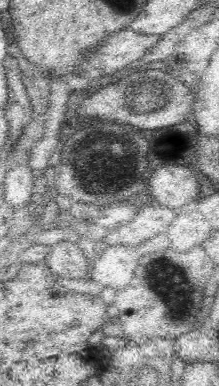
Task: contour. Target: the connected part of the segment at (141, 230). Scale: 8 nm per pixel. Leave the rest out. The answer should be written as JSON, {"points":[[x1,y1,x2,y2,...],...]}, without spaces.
{"points":[[146,206,140,214,136,214,136,218,130,224,120,226,118,230,110,230,106,236,106,244,136,246,150,236,158,236,160,232,168,236,168,224,172,224,172,216,176,216,176,212,177,210,168,207]]}

